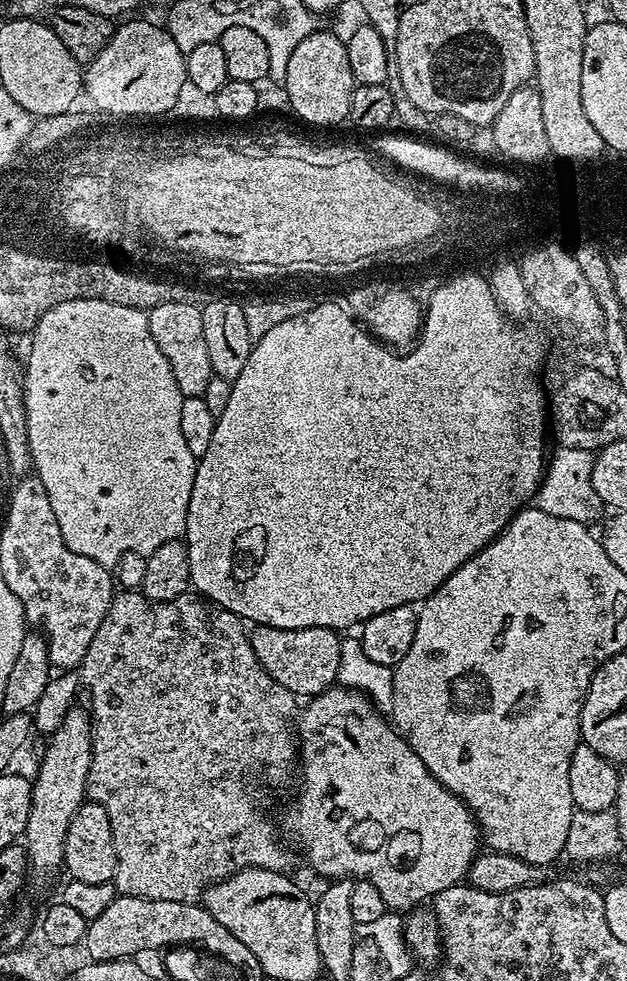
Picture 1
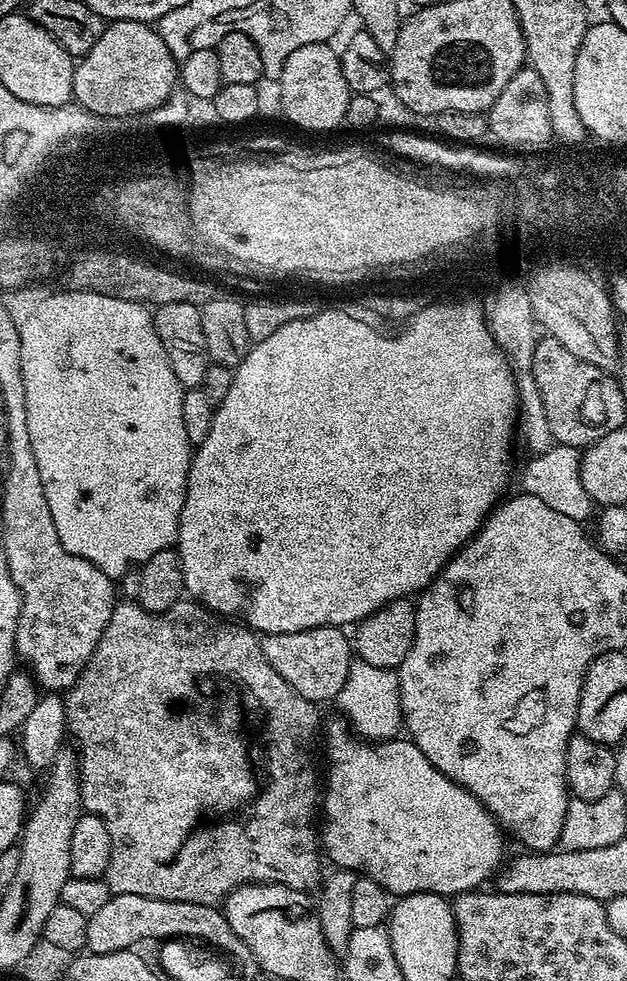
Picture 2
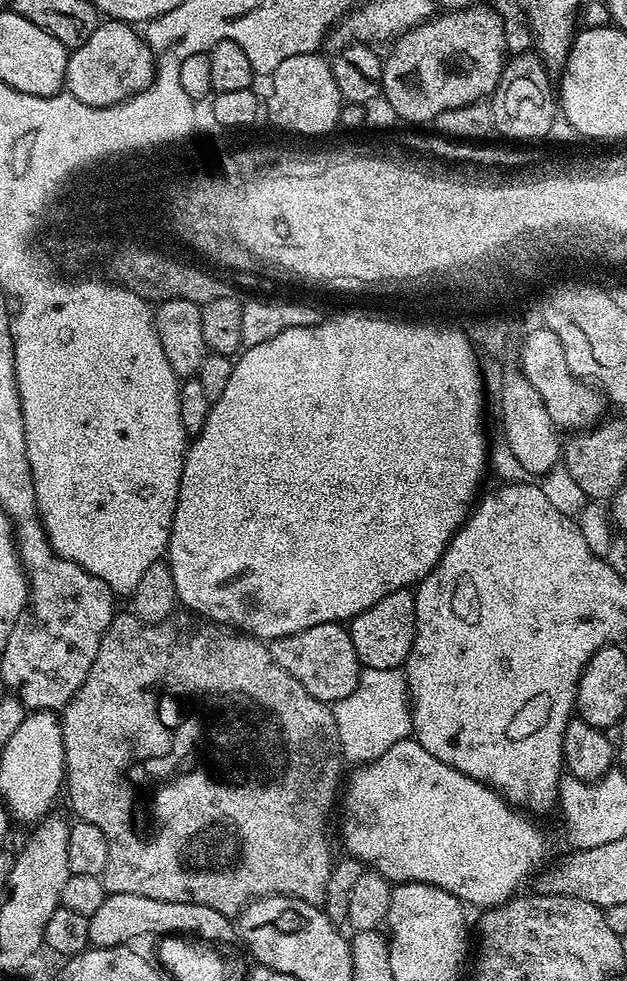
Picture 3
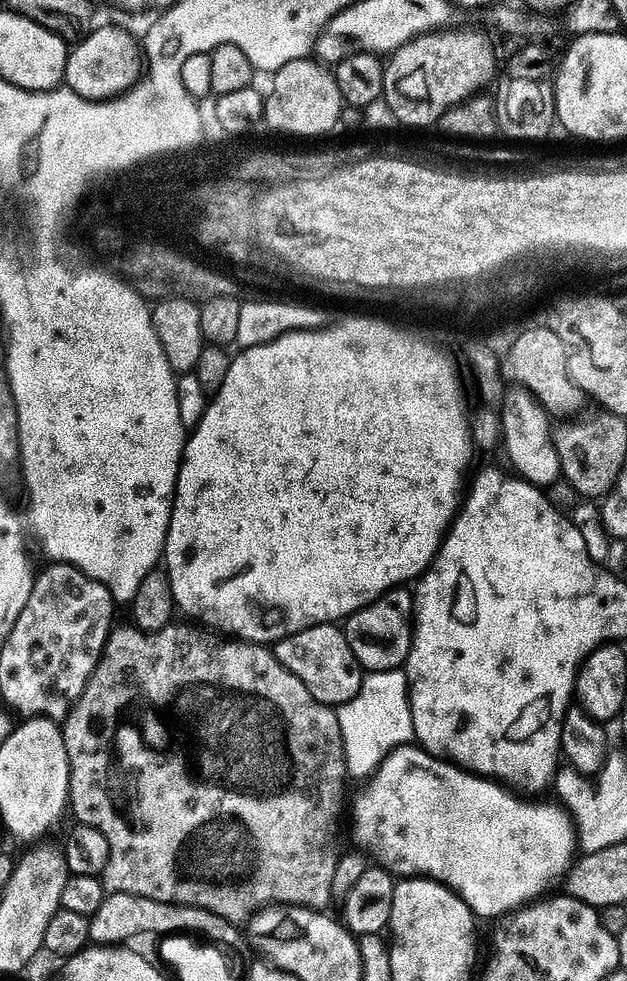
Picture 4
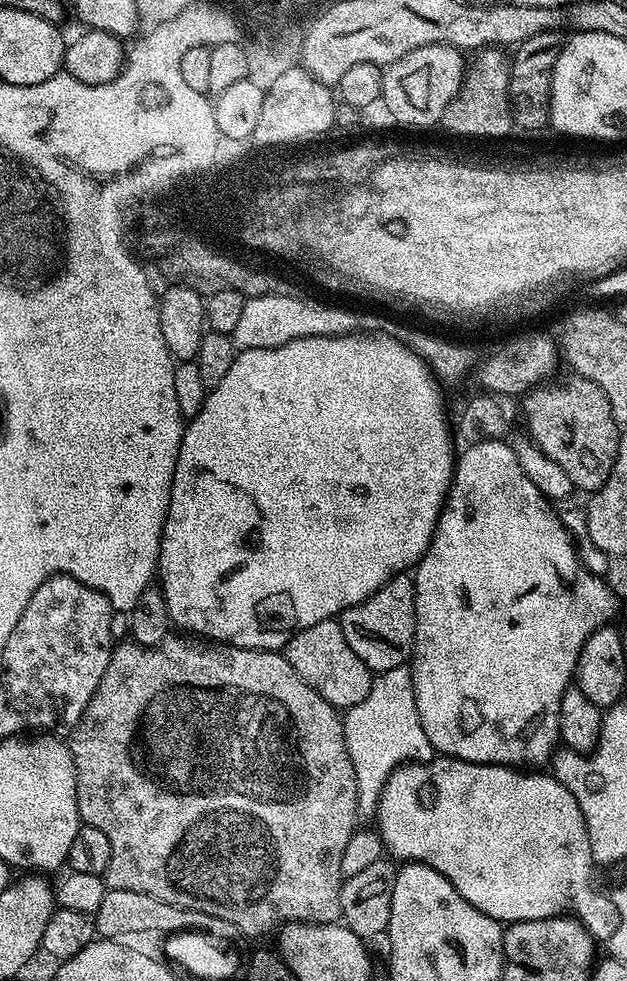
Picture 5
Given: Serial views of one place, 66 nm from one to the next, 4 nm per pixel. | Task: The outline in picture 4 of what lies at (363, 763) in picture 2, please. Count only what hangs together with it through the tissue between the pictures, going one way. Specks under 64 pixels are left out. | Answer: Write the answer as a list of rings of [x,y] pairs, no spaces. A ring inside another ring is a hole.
[[[415,743],[404,744],[401,748],[395,748],[389,756],[384,759],[370,779],[363,785],[360,797],[353,799],[350,804],[350,816],[352,812],[352,832],[356,835],[357,845],[368,844],[366,852],[379,867],[391,872],[393,877],[407,878],[410,876],[426,876],[429,880],[436,880],[439,884],[445,884],[451,892],[456,892],[470,906],[470,910],[477,918],[492,916],[499,918],[507,912],[514,912],[518,908],[536,902],[549,891],[551,884],[556,884],[565,879],[566,873],[572,867],[578,856],[578,845],[576,843],[576,825],[573,824],[568,809],[559,802],[548,800],[536,800],[540,798],[524,798],[519,800],[515,791],[509,790],[503,783],[497,782],[487,776],[478,776],[469,772],[467,768],[459,768],[456,764],[447,760],[440,760],[437,756],[431,756],[423,748]]]

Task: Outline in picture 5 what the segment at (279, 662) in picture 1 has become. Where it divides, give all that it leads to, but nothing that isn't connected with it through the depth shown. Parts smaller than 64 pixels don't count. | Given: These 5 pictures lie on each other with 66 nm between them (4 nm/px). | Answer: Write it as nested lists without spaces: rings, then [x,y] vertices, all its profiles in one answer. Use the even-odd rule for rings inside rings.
[[[339,619],[314,622],[314,626],[306,626],[306,630],[298,630],[288,639],[282,649],[283,656],[294,666],[294,671],[302,682],[306,682],[326,702],[333,704],[338,710],[347,710],[358,706],[366,694],[370,694],[370,686],[374,679],[374,673],[350,650],[350,642],[346,642],[346,634],[342,634],[342,626]]]

